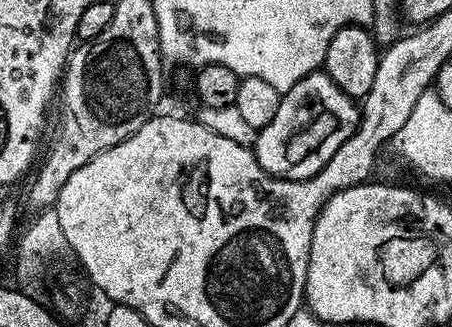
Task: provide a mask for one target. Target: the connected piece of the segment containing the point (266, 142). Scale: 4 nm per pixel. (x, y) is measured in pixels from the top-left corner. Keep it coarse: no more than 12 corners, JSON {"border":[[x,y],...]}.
{"border":[[325,71],[281,94],[252,148],[303,181],[358,130],[359,102]]}

